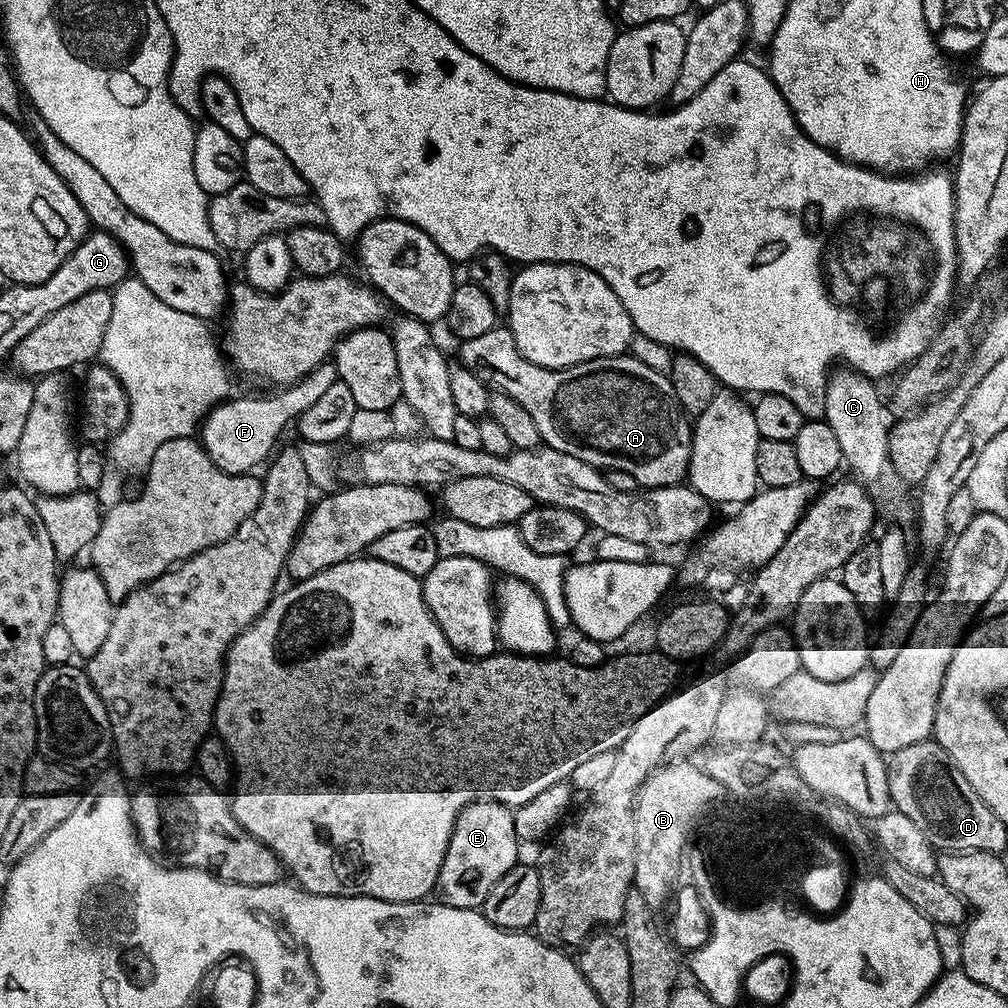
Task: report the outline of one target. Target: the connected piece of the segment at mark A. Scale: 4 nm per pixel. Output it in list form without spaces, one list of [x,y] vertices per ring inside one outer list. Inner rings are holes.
[[[506,326],[486,330],[479,338],[459,341],[458,347],[459,363],[463,367],[469,368],[495,391],[514,398],[522,410],[530,413],[547,447],[562,450],[562,454],[574,454],[574,458],[582,458],[582,462],[601,470],[630,474],[641,489],[665,488],[687,477],[693,425],[676,400],[669,377],[658,370],[650,370],[646,362],[638,362],[638,358],[625,354],[594,358],[569,368],[543,368],[522,358],[514,334]]]

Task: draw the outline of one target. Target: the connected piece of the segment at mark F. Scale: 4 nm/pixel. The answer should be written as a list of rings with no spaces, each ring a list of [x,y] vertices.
[[[327,360],[315,367],[314,370],[308,375],[304,375],[298,383],[287,385],[284,389],[274,396],[266,398],[235,398],[217,404],[210,412],[204,417],[204,422],[200,427],[200,441],[203,447],[207,450],[208,457],[214,462],[219,469],[226,473],[234,473],[236,475],[245,475],[251,473],[258,464],[263,465],[273,450],[277,447],[277,440],[282,430],[289,424],[297,421],[301,414],[314,406],[318,399],[331,387],[334,382],[339,379],[337,374],[337,366],[335,361]]]

